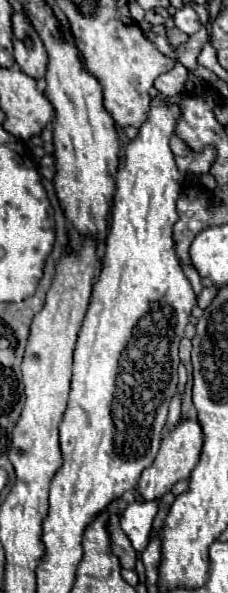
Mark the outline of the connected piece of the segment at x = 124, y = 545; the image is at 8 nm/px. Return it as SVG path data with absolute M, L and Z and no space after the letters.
M116 515L110 517L108 531L110 531L110 541L112 541L112 551L120 559L124 569L134 569L134 565L136 565L136 551L134 551L132 543L128 541L128 537L124 535L124 531L118 527L118 521L120 519Z

